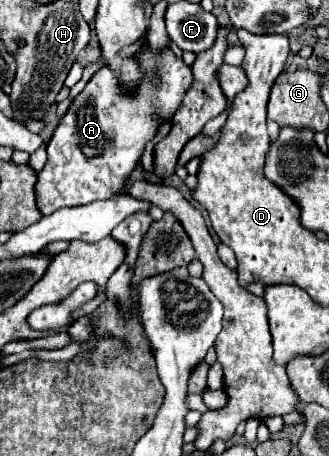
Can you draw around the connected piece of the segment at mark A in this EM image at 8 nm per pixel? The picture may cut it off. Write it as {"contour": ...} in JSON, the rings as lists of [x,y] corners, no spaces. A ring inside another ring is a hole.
{"contour":[[[145,45],[141,69],[147,77],[133,95],[121,95],[115,75],[107,67],[101,67],[75,97],[47,145],[47,165],[37,173],[35,195],[43,215],[51,215],[61,207],[87,205],[123,193],[125,179],[129,179],[141,159],[145,145],[157,135],[161,123],[179,109],[193,79],[191,67],[171,49],[155,55]],[[155,71],[161,75],[159,85],[153,85]]]}

